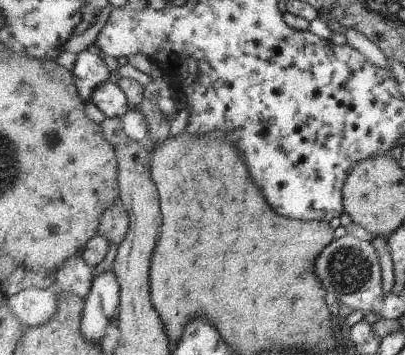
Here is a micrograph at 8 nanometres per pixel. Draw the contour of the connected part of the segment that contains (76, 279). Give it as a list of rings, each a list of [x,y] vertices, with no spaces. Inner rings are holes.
[[[82,255],[72,257],[58,272],[56,288],[65,292],[75,292],[86,301],[91,295],[96,278],[93,269]]]

